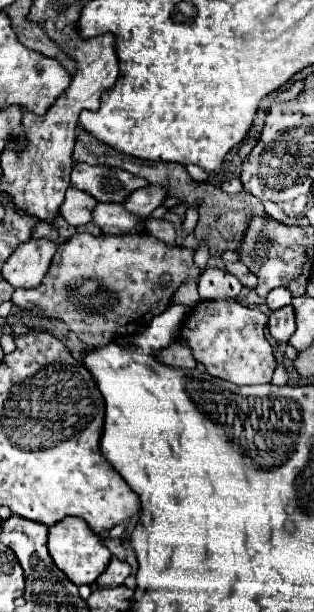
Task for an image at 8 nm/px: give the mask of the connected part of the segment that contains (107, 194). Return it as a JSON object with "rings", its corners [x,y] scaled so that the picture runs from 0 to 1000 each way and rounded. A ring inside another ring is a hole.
{"rings":[[[239,266],[226,279],[226,302],[296,319],[322,332],[392,332],[424,312],[475,299],[398,276]]]}

